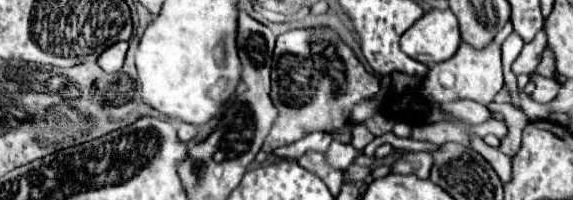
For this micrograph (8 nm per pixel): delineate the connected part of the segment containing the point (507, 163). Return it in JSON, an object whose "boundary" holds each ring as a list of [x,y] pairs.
{"boundary":[[[473,137],[471,141],[473,141],[473,149],[475,149],[477,153],[481,153],[481,155],[491,163],[491,167],[493,167],[495,173],[501,177],[501,181],[503,181],[503,183],[509,183],[509,179],[511,179],[511,159],[509,159],[507,155],[503,155],[499,149],[489,147],[489,145],[487,145],[483,139],[479,139],[479,137]]]}

